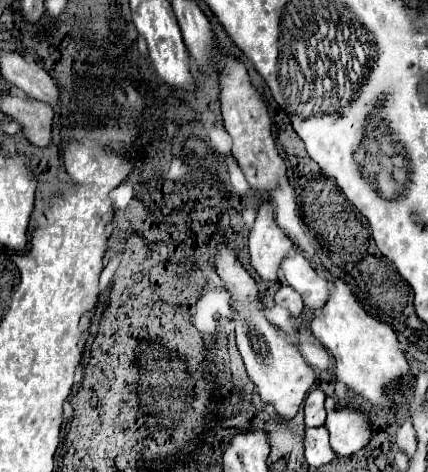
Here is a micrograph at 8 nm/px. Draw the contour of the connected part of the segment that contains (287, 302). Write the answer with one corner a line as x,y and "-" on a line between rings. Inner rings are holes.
281,285
275,293
275,303
285,307
293,317
297,317
303,311
303,301
301,295
293,289
289,289
289,285

